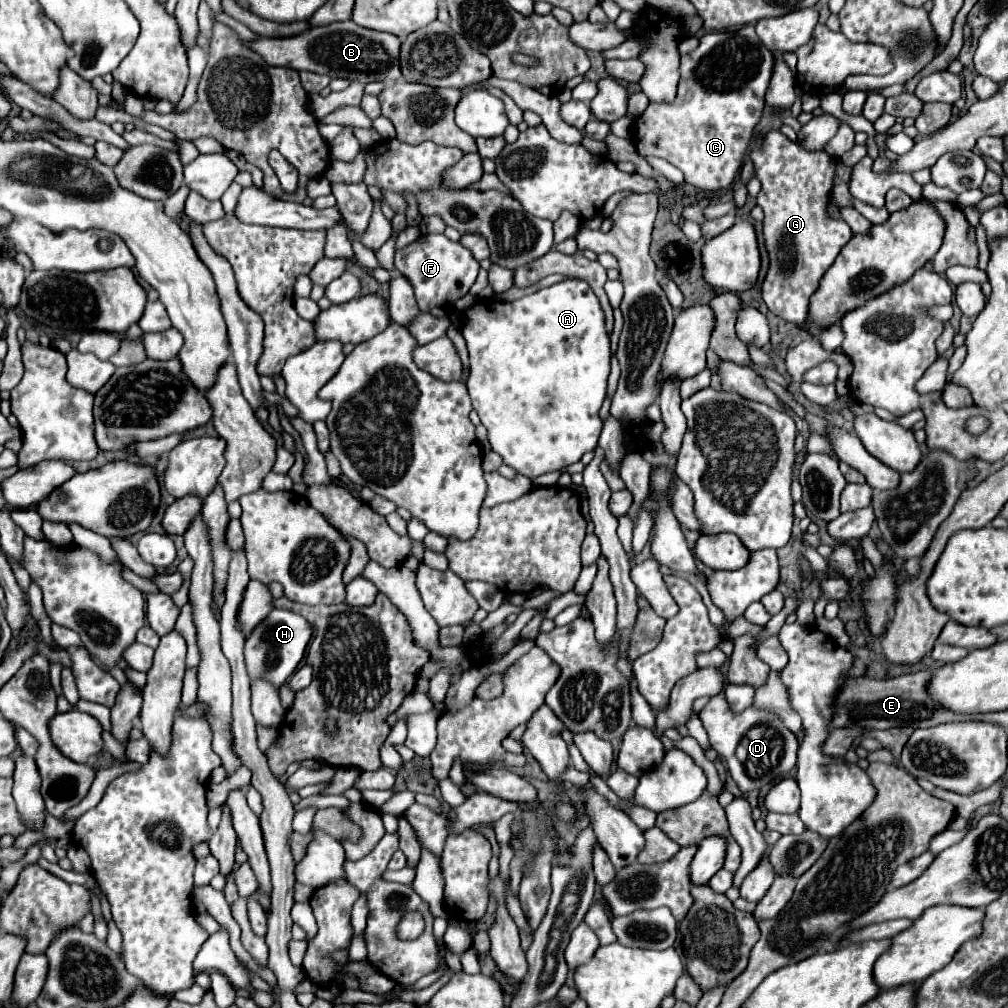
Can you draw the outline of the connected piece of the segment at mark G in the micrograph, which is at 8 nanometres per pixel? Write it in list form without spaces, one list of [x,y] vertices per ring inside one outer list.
[[[770,131],[762,147],[756,147],[750,151],[750,159],[754,163],[754,177],[760,179],[762,183],[762,189],[756,201],[764,211],[764,243],[766,243],[768,259],[770,259],[770,267],[762,283],[762,299],[774,315],[802,327],[808,317],[810,295],[818,289],[818,281],[834,263],[840,249],[852,239],[852,231],[848,223],[842,217],[834,219],[828,213],[838,159],[830,157],[824,151],[808,151],[796,141],[790,141],[780,131]]]

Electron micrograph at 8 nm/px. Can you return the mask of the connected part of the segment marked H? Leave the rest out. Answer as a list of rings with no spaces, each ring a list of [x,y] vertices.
[[[286,609],[270,611],[270,615],[252,629],[252,633],[246,637],[244,643],[244,661],[250,683],[262,679],[272,683],[276,689],[280,689],[302,661],[310,637],[312,637],[310,623],[302,615]]]

